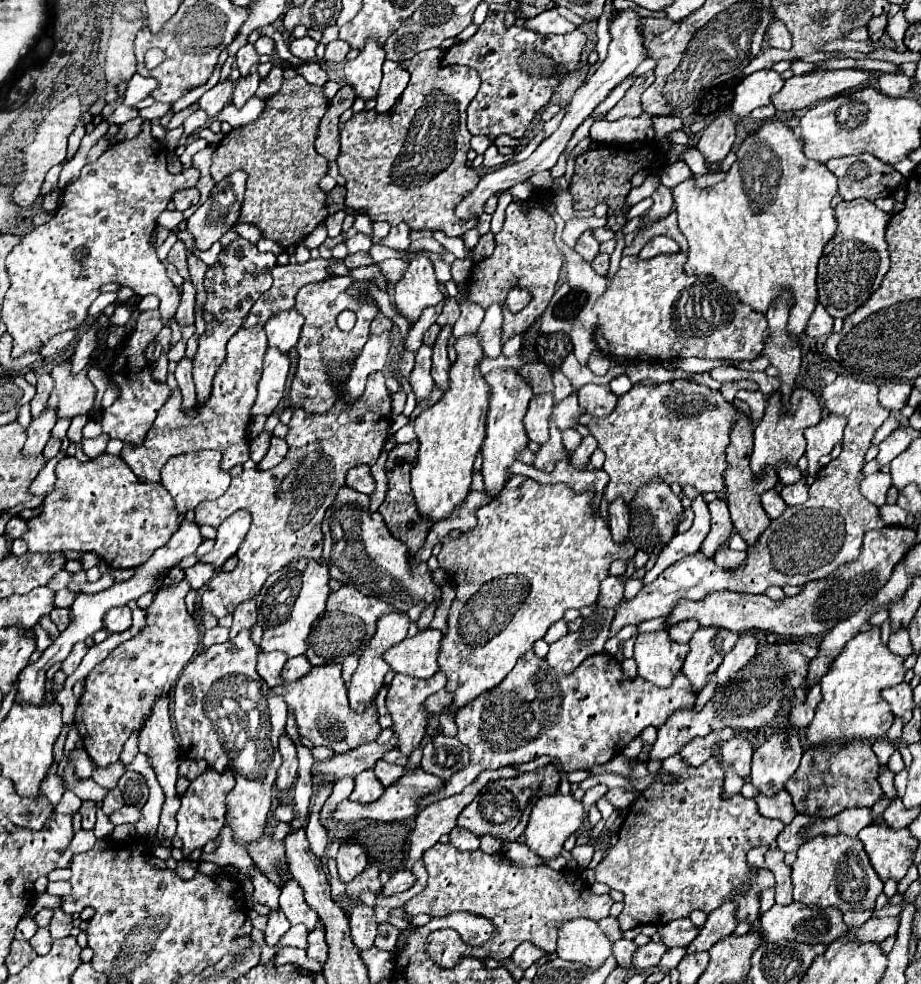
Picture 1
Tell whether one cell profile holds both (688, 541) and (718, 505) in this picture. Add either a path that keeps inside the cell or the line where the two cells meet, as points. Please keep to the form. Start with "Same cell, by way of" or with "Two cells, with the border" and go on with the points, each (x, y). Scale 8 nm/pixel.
Two cells, with the border (700, 551), (701, 544), (705, 541), (705, 538), (707, 537), (707, 534), (710, 532), (711, 527), (711, 515), (709, 512), (708, 504)

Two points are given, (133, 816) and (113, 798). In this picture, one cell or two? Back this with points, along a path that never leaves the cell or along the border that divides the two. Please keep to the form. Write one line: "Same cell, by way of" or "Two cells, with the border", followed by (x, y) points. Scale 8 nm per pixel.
Two cells, with the border (109, 817), (110, 815), (113, 815), (117, 810), (119, 810), (119, 808), (122, 808), (126, 805)

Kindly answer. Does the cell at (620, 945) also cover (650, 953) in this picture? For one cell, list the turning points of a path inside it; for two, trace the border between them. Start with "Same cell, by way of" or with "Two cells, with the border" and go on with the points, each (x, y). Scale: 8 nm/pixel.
Two cells, with the border (629, 970), (632, 968), (633, 958), (635, 957), (635, 952), (638, 950), (638, 947)

